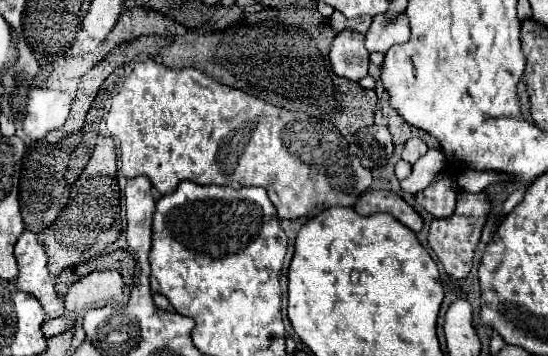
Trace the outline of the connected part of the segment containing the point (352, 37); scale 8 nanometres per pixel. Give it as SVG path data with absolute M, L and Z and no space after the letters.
M341 31L333 39L329 59L333 71L349 81L359 81L367 75L369 51L365 49L365 35L355 31Z

